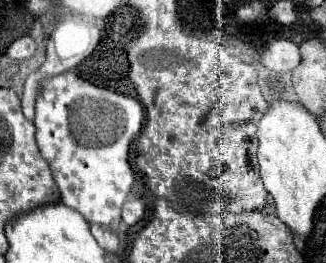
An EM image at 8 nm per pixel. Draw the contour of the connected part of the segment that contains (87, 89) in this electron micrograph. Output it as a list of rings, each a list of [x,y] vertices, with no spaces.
[[[67,71],[41,81],[35,109],[37,109],[35,115],[37,145],[43,157],[51,165],[55,183],[61,191],[61,203],[79,211],[91,223],[105,225],[107,229],[117,229],[121,221],[121,205],[125,203],[125,197],[135,181],[129,163],[129,147],[139,137],[143,127],[145,111],[141,101],[125,93],[97,87],[87,79],[83,79],[79,71]]]

